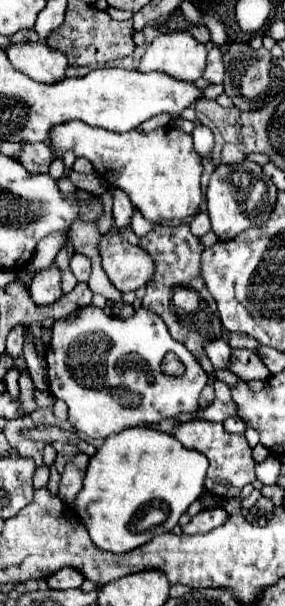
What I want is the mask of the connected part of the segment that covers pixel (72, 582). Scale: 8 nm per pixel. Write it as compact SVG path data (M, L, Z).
M61 568L57 574L47 578L47 586L53 590L69 590L69 588L79 588L83 584L85 578L81 578L81 574L77 574L77 570L69 570L69 568Z

